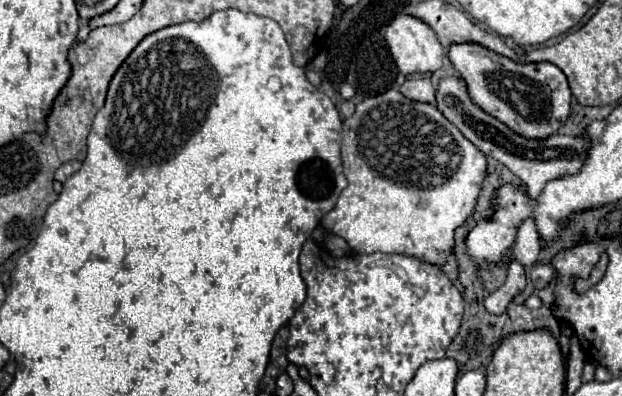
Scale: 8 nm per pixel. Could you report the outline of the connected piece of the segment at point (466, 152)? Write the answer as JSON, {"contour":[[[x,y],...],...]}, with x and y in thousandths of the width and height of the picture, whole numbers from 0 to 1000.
{"contour":[[[640,227],[582,253],[569,293],[553,303],[550,343],[550,409],[559,475],[547,490],[537,530],[518,551],[518,571],[550,596],[572,641],[650,641],[695,672],[714,672],[730,636],[730,586],[765,530],[785,439],[781,394],[701,268],[656,253]]]}

